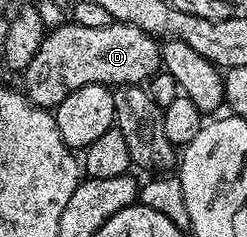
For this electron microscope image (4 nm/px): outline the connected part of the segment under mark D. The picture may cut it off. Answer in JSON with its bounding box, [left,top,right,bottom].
[25,21,163,108]

